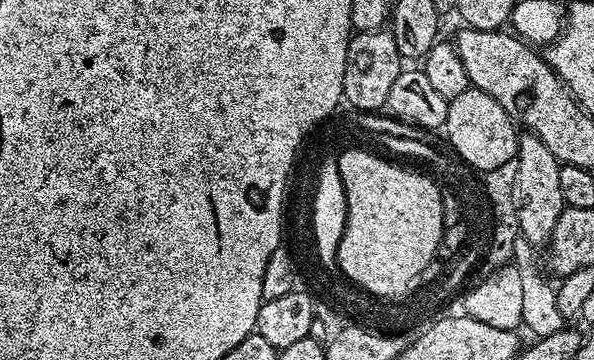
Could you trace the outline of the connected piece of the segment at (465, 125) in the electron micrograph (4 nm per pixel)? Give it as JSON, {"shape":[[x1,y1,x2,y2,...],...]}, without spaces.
{"shape":[[469,88,462,96,451,99,448,103,448,115,442,127,448,133,451,153,476,172,493,170,502,164,513,161,518,148,518,127,509,114,486,92]]}

